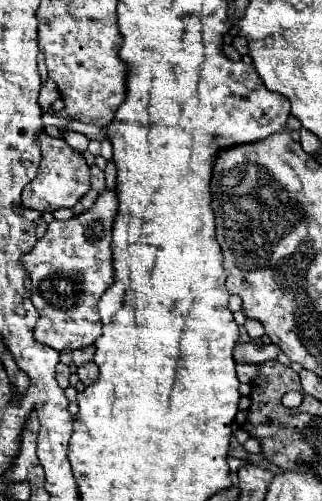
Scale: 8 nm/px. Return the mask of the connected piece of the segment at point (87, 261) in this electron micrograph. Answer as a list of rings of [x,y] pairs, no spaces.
[[[105,188],[95,204],[71,220],[53,220],[21,266],[31,278],[31,302],[39,312],[35,340],[57,352],[73,352],[93,344],[103,328],[97,302],[113,284],[111,230],[117,212],[117,192]]]

